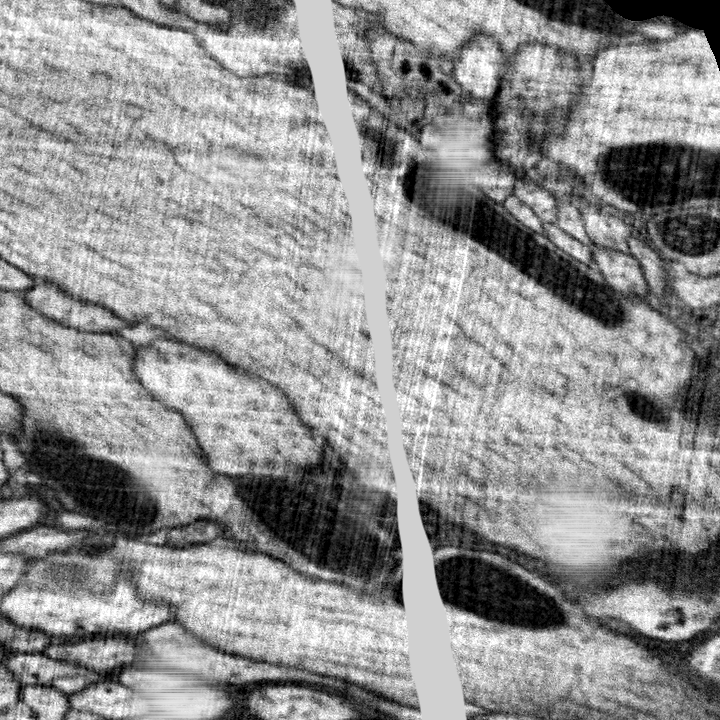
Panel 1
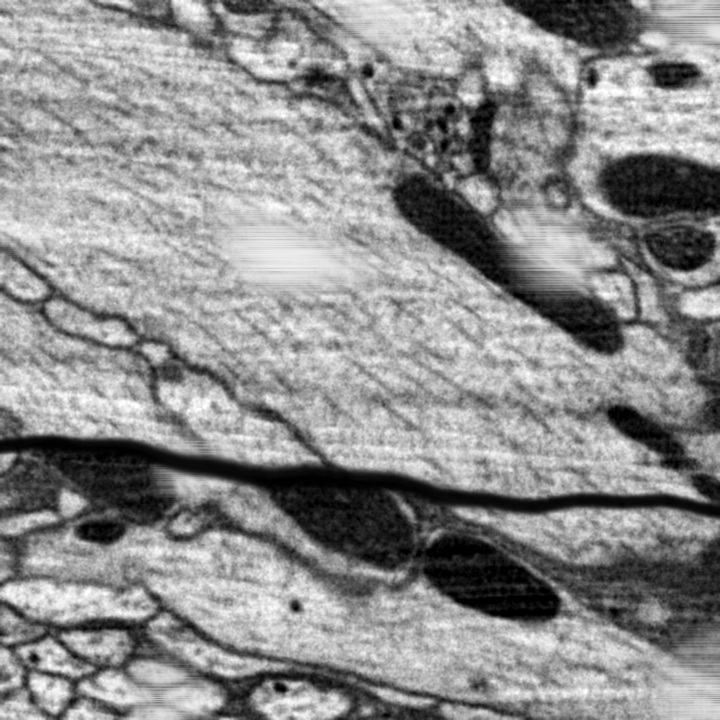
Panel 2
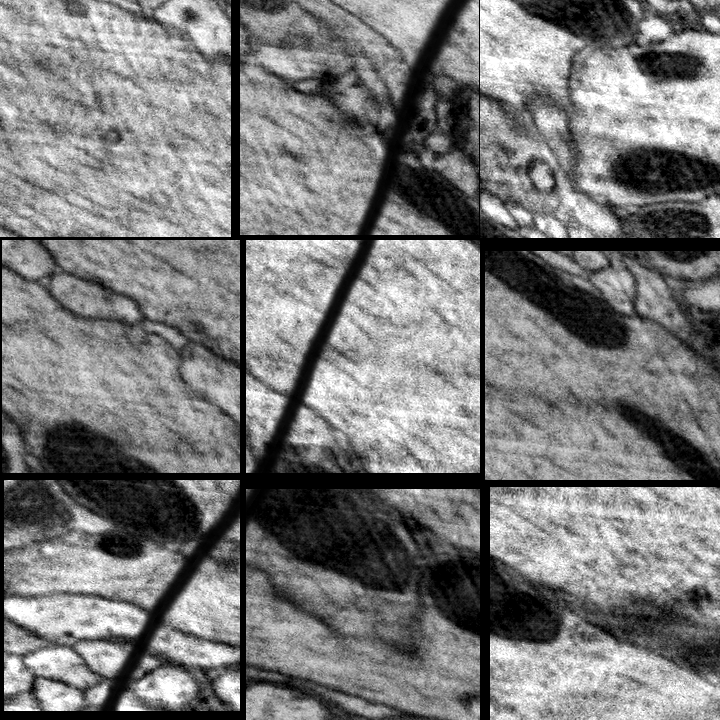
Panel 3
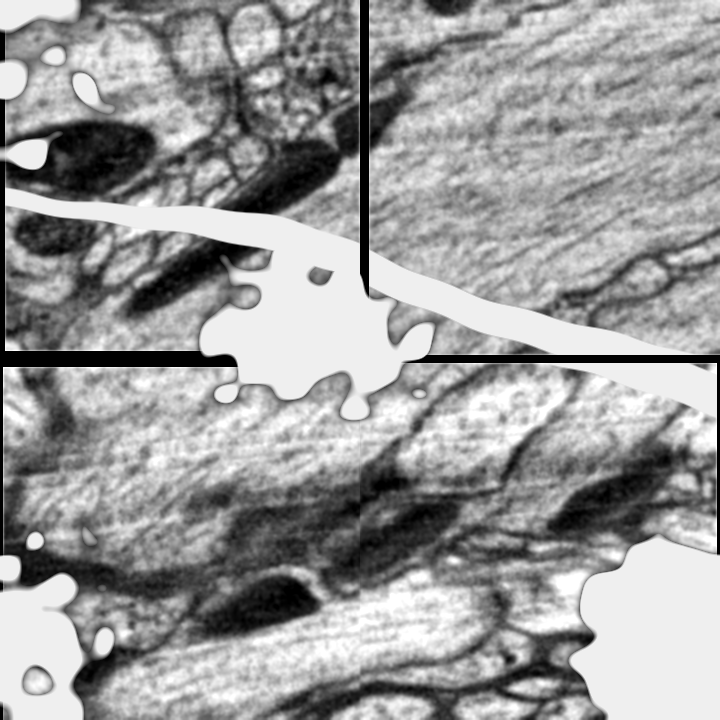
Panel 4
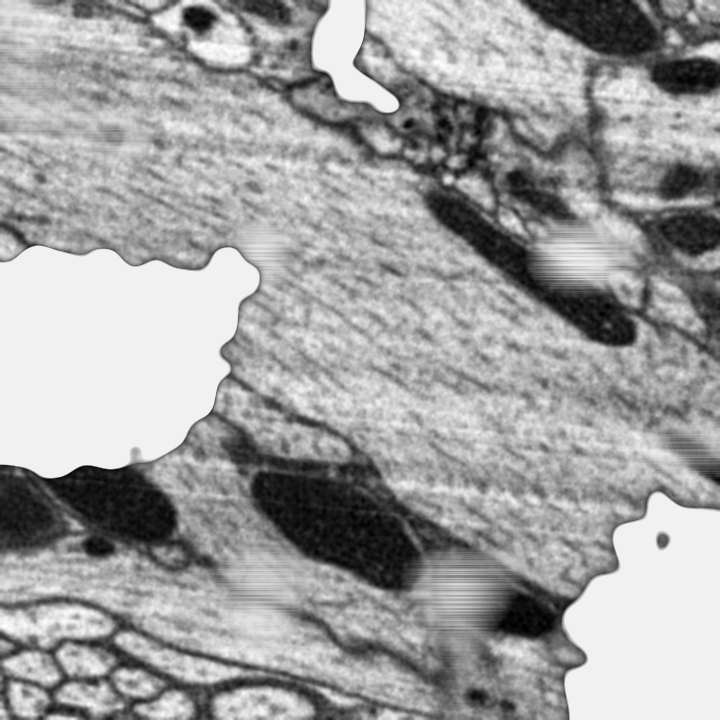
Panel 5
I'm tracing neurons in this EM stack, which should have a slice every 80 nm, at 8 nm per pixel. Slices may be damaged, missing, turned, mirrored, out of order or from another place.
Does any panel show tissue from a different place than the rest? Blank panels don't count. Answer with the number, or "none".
none

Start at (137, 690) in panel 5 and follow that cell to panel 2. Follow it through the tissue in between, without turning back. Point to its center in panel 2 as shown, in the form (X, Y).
(146, 671)

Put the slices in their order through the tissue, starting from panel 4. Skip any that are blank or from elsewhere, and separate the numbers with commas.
4, 1, 2, 3, 5

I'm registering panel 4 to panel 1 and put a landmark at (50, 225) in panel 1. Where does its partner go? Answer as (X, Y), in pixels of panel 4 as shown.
(655, 205)

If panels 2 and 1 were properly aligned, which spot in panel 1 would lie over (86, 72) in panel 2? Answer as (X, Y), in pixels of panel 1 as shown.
(73, 70)

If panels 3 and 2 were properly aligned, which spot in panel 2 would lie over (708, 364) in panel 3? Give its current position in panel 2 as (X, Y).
(709, 371)

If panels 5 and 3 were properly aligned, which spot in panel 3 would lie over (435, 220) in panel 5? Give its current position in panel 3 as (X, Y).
(415, 205)

